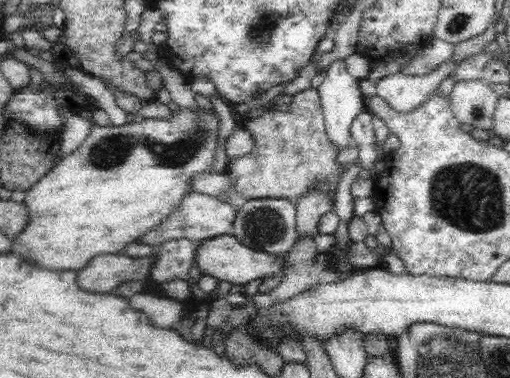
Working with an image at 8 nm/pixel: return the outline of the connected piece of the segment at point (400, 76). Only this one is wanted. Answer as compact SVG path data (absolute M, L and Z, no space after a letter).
M450 59L442 62L434 71L426 75L415 76L400 71L383 77L376 84L376 94L395 112L409 114L426 102L439 84L447 78L459 62Z

